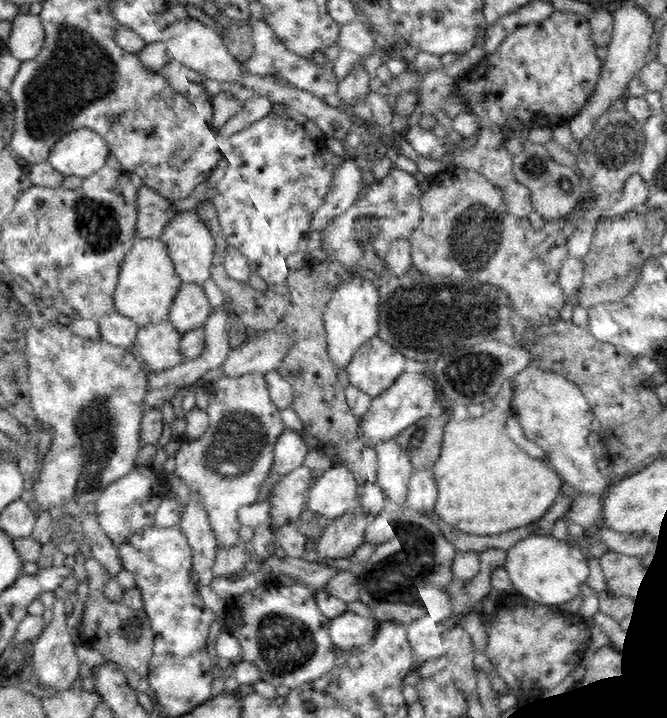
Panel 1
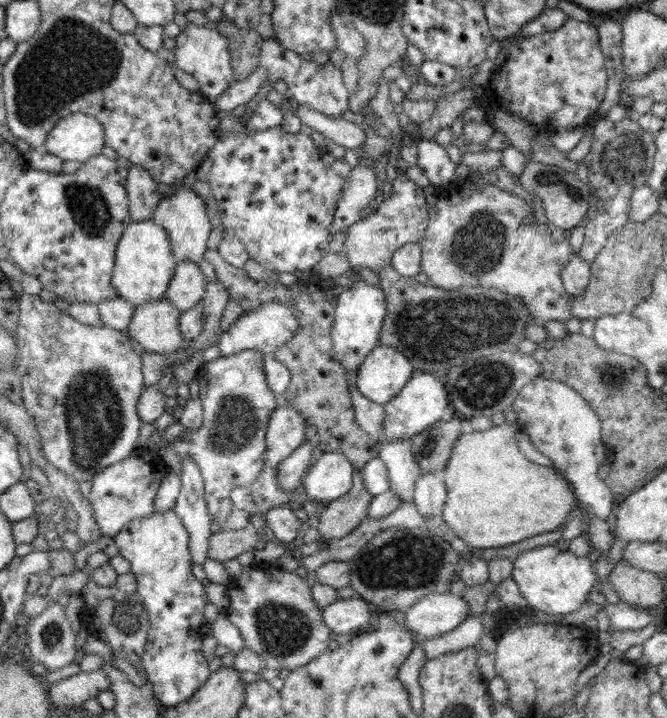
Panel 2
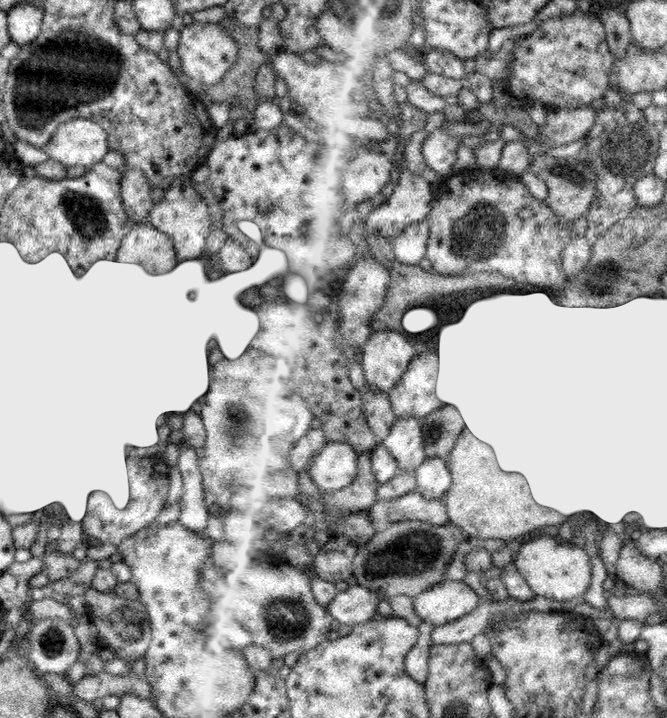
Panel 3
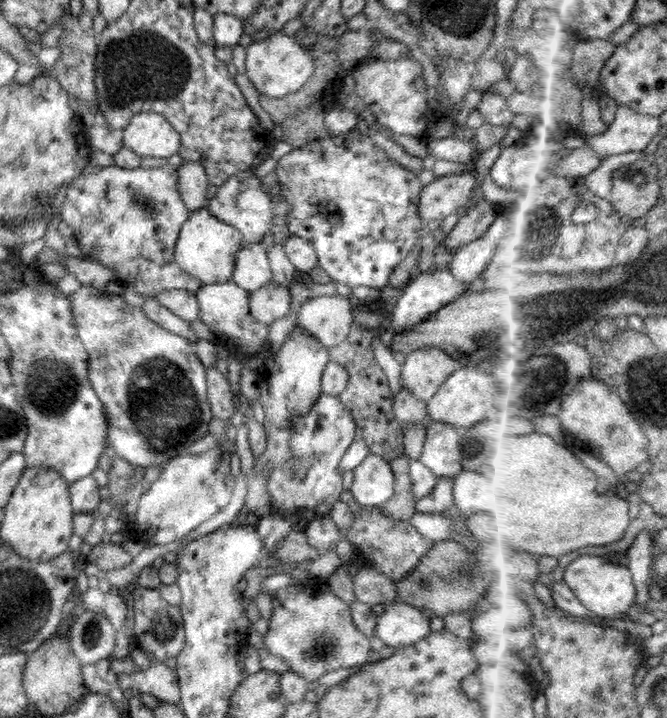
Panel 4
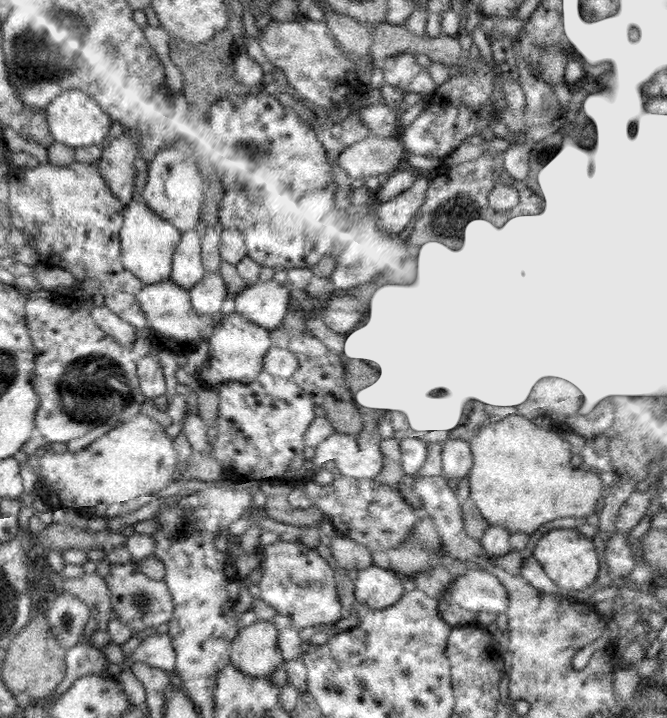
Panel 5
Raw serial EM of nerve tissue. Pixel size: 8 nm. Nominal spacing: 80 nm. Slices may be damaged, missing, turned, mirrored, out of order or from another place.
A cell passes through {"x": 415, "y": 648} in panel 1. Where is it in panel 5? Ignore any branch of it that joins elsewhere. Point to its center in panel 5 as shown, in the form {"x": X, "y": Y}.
{"x": 476, "y": 591}

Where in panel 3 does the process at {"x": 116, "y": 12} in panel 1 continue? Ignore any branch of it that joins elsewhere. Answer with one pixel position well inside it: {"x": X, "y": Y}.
{"x": 155, "y": 12}

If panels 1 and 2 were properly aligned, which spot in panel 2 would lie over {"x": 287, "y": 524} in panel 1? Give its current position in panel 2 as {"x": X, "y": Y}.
{"x": 280, "y": 510}

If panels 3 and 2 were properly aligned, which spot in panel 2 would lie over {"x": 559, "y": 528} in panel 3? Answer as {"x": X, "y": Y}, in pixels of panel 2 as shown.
{"x": 557, "y": 536}

